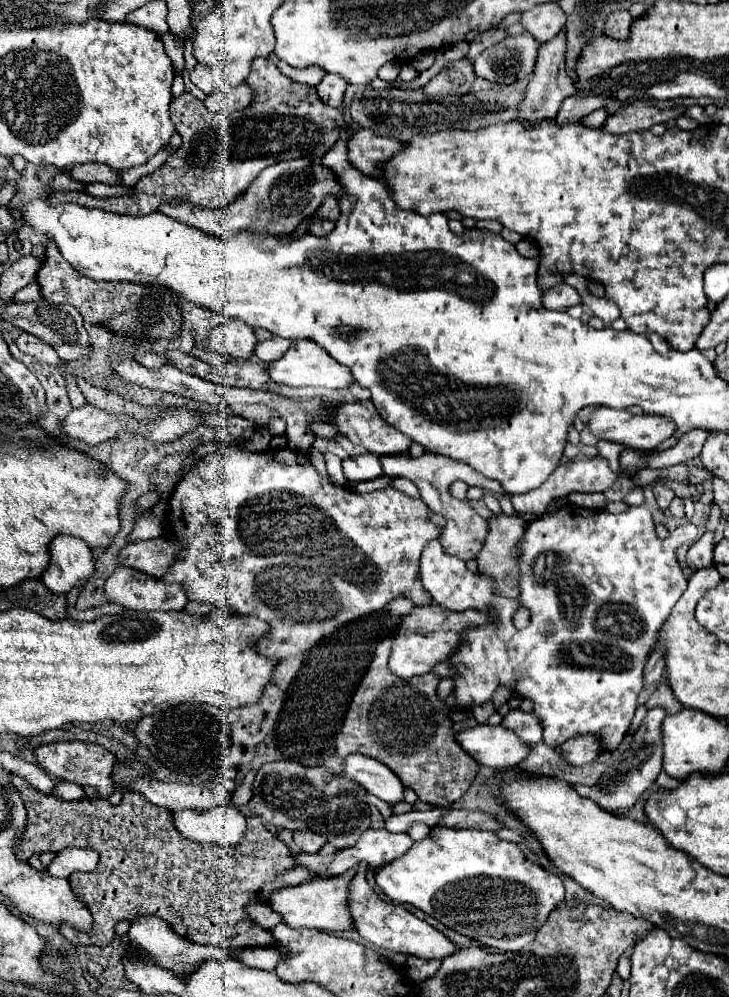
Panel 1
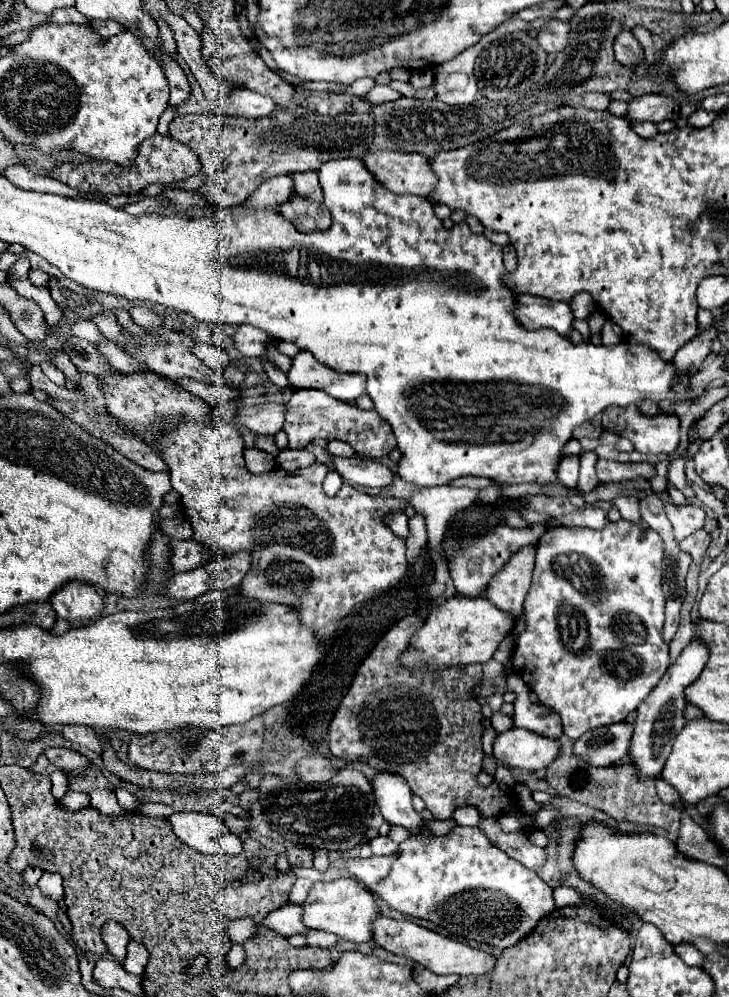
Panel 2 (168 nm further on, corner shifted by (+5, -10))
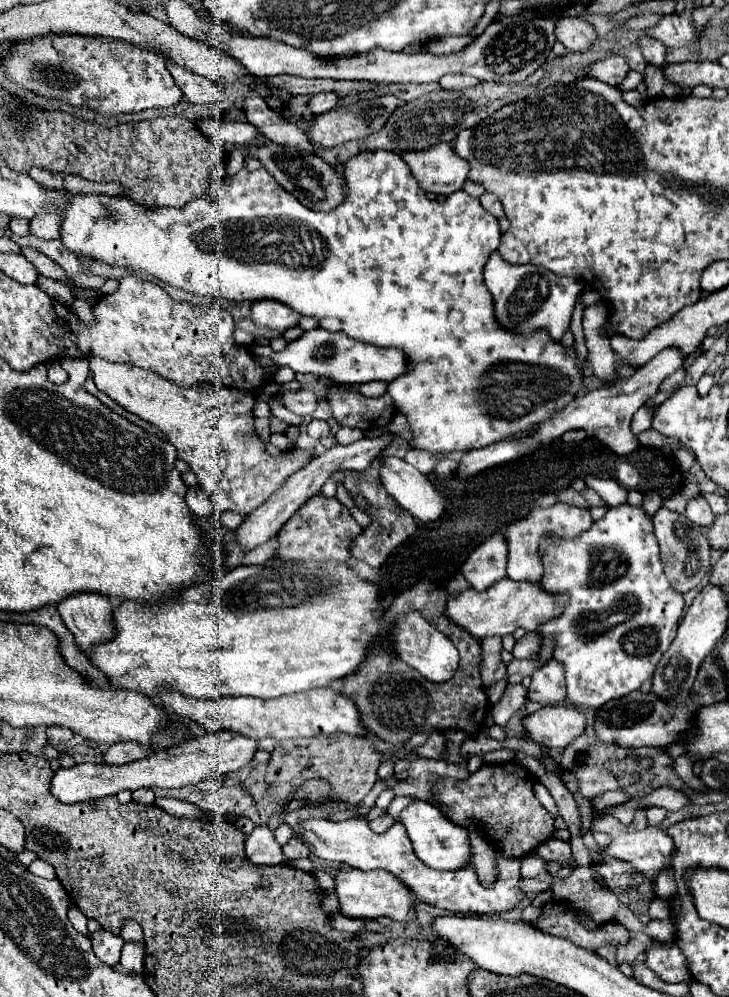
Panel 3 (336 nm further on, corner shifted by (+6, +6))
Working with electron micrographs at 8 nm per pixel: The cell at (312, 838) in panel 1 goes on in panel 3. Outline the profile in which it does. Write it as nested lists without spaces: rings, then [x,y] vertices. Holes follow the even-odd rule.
[[[296,836],[290,838],[290,842],[282,848],[282,852],[286,858],[308,858],[310,856],[308,844],[302,844],[302,838],[296,838]]]

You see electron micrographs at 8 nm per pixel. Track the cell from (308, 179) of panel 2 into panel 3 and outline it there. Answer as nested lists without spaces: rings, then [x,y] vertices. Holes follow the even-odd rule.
[[[250,90],[246,94],[242,106],[246,110],[246,120],[254,124],[262,134],[266,134],[272,142],[280,146],[294,146],[300,152],[314,152],[306,134],[296,124],[286,122],[276,110],[268,108],[256,90]]]

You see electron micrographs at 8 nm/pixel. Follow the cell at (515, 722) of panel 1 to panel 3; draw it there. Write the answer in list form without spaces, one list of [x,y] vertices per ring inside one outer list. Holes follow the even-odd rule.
[[[550,660],[546,666],[532,674],[532,684],[528,688],[528,700],[542,706],[560,706],[566,698],[564,668],[560,662]]]

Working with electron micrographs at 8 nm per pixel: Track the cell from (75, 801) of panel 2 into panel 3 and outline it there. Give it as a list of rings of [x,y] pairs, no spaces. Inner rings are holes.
[[[206,732],[200,738],[188,740],[188,744],[172,746],[156,752],[150,758],[136,760],[122,766],[112,764],[78,764],[74,768],[60,768],[52,778],[52,794],[64,804],[86,802],[110,794],[118,794],[122,790],[138,790],[138,788],[184,788],[198,786],[206,778],[226,776],[242,766],[248,766],[254,752],[256,742],[246,740],[244,736],[236,736],[234,732]]]

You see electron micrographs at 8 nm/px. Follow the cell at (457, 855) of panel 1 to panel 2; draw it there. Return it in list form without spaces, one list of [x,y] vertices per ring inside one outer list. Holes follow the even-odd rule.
[[[457,826],[449,836],[411,836],[391,856],[351,858],[345,868],[391,908],[413,918],[431,920],[461,940],[487,942],[501,950],[517,944],[555,908],[553,890],[533,870],[523,868],[523,864],[495,848],[479,828]]]

